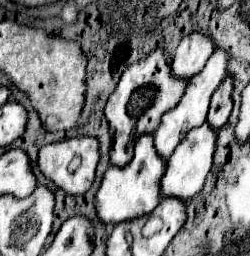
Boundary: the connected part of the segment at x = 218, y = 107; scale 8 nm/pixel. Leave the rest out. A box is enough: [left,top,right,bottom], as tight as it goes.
[207,78,233,130]

